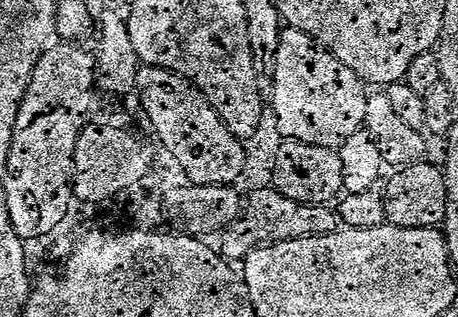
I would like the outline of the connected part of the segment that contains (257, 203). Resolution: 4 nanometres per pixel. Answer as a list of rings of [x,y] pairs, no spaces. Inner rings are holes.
[[[272,187],[257,189],[244,202],[241,216],[220,238],[220,252],[230,263],[244,262],[245,256],[252,249],[260,249],[276,245],[279,241],[304,242],[311,237],[322,237],[328,233],[336,233],[339,228],[337,210],[332,204],[312,205],[299,203],[295,199],[287,199]]]

